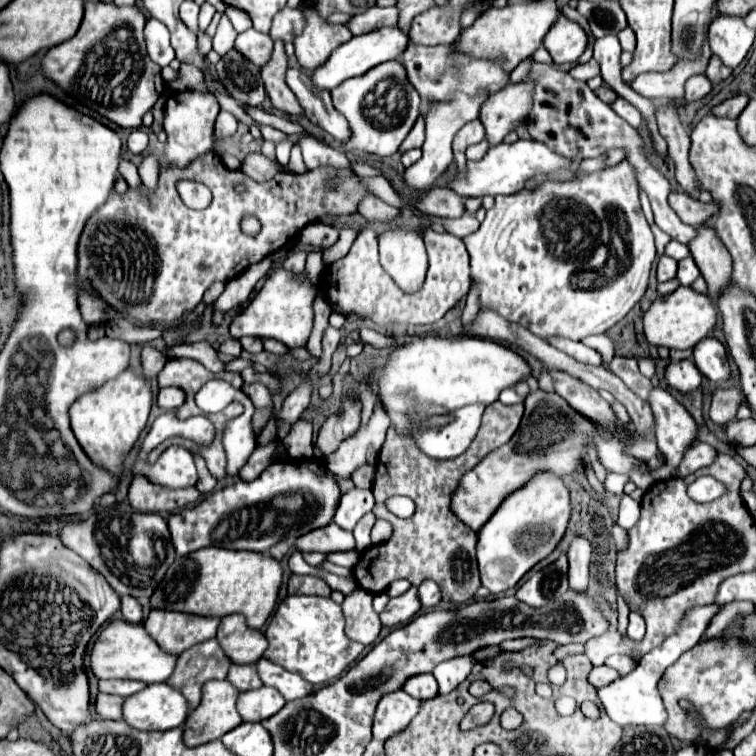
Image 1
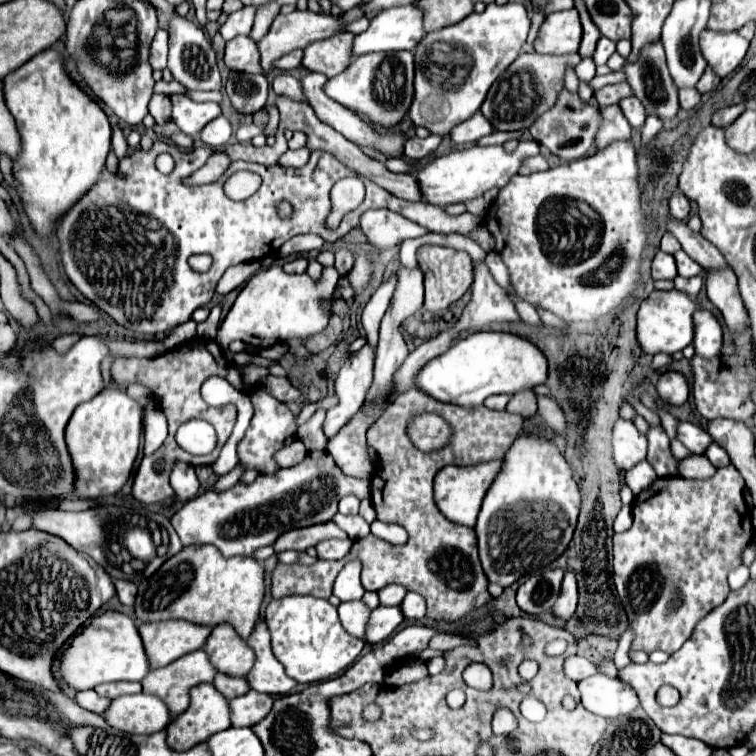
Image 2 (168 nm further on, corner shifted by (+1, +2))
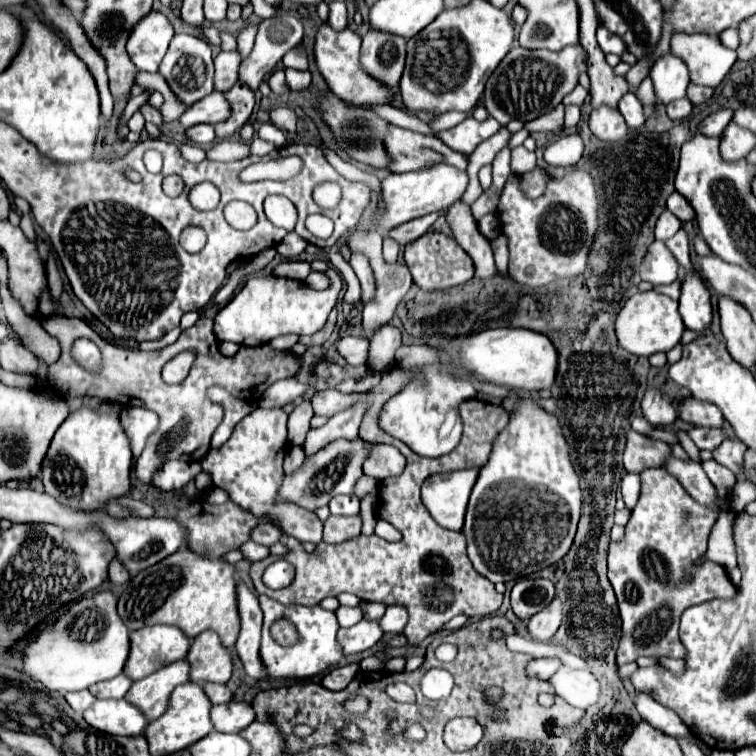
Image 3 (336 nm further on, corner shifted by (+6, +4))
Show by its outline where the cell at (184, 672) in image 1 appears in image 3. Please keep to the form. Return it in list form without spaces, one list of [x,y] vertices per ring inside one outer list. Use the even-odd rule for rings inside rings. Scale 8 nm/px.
[[[176,661],[170,663],[166,667],[162,667],[160,671],[134,681],[128,695],[124,699],[128,699],[128,703],[132,703],[134,707],[140,707],[140,711],[144,711],[144,717],[148,721],[158,719],[166,707],[168,707],[168,697],[174,691],[174,687],[186,683],[188,677],[188,661]]]

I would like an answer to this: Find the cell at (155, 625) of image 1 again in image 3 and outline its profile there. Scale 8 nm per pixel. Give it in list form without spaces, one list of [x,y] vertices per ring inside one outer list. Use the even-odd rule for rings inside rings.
[[[154,625],[130,633],[130,655],[124,665],[124,675],[132,681],[186,657],[190,639],[176,627]]]

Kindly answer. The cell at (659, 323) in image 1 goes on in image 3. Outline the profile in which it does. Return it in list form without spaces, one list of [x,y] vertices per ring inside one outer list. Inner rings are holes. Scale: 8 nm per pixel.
[[[646,291],[646,293],[636,293],[632,295],[620,313],[616,315],[616,337],[618,345],[626,349],[632,355],[644,355],[650,357],[658,351],[670,351],[674,345],[680,343],[684,331],[682,317],[678,313],[678,301],[672,301],[666,295],[660,295],[656,291]]]

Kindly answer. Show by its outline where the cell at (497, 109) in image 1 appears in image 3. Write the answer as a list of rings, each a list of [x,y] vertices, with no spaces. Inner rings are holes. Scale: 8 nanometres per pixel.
[[[582,45],[564,47],[558,53],[548,49],[530,51],[524,47],[514,47],[490,75],[482,105],[500,125],[508,125],[514,119],[532,121],[560,105],[562,97],[566,97],[578,85],[580,73],[586,71],[586,59],[588,55]]]

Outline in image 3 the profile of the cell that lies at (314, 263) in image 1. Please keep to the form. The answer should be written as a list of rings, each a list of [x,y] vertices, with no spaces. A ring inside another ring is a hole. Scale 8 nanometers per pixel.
[[[312,271],[306,279],[306,283],[312,287],[312,289],[328,289],[330,287],[330,279],[326,273],[316,273]]]

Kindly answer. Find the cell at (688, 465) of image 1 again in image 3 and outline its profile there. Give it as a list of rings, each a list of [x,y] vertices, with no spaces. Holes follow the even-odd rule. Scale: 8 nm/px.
[[[726,439],[726,441],[714,451],[714,461],[718,461],[718,463],[724,465],[724,467],[728,467],[734,475],[740,475],[740,473],[742,473],[742,467],[744,467],[744,453],[746,453],[744,443]]]

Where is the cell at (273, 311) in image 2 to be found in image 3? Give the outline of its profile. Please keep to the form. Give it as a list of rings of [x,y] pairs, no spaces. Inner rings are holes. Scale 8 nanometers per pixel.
[[[328,271],[334,285],[328,291],[316,291],[304,281],[286,279],[286,277],[254,277],[242,291],[216,315],[216,337],[220,341],[232,341],[238,345],[264,345],[270,339],[282,333],[312,335],[320,331],[328,319],[328,313],[334,309],[342,281],[336,271]]]

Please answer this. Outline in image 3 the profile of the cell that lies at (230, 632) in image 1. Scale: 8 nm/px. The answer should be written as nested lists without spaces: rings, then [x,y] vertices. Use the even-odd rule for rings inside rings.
[[[214,631],[200,633],[192,641],[186,661],[190,663],[190,679],[194,683],[200,683],[200,681],[228,683],[232,675],[230,651],[222,647]]]

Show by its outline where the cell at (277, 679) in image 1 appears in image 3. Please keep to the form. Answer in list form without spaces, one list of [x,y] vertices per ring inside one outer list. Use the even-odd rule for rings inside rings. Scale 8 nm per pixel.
[[[238,579],[236,583],[236,605],[240,615],[240,633],[236,641],[236,651],[244,663],[246,673],[254,681],[268,679],[264,667],[260,667],[260,627],[262,627],[262,611],[258,607],[258,597]]]

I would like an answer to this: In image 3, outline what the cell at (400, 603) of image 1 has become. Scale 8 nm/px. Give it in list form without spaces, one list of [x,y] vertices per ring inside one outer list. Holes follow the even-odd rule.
[[[360,621],[354,627],[348,629],[340,629],[338,631],[338,643],[342,647],[344,655],[350,653],[360,653],[370,649],[372,645],[376,645],[380,641],[384,633],[380,631],[378,621]]]

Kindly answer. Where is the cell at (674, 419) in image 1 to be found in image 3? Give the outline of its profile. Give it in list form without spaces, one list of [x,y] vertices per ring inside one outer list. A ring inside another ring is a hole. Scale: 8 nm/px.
[[[694,427],[688,431],[690,439],[696,443],[698,449],[708,449],[714,451],[722,441],[724,441],[724,431],[716,427]]]

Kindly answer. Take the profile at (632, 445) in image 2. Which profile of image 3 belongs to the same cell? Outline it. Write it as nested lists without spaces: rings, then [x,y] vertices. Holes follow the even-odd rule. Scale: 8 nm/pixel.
[[[630,431],[624,449],[624,469],[628,473],[642,473],[644,469],[650,467],[664,467],[664,461],[670,455],[672,449],[668,443]]]

